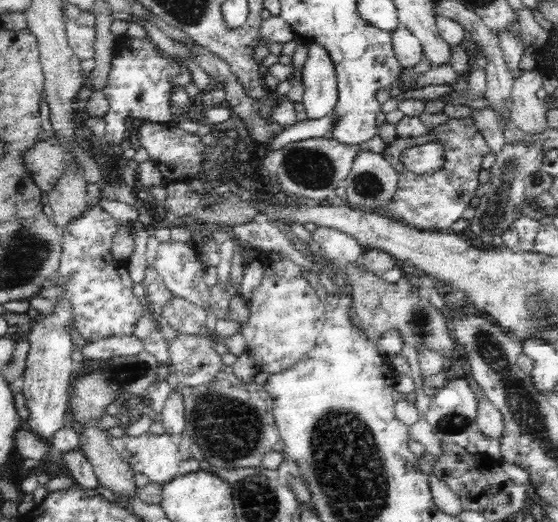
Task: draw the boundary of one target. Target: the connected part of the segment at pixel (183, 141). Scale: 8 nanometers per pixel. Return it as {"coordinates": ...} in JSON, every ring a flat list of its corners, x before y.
{"coordinates":[[174,122,165,124,145,123,139,129,141,135,141,145,149,154,149,159,154,162,157,169,161,173,163,181,189,181,192,178,197,178,202,167,204,158,205,143,201,141,202,137,195,135,195,133,187,133,183,131,179,125]]}

